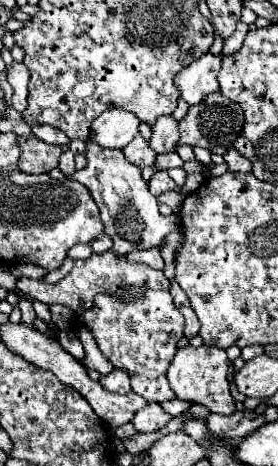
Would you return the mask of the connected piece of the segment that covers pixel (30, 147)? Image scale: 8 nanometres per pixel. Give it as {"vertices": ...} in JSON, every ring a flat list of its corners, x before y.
{"vertices":[[35,135,19,137,21,139,21,163,17,163,19,171,25,173,49,173,59,167,59,157,63,153,61,145,49,145]]}

